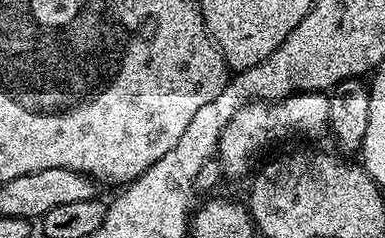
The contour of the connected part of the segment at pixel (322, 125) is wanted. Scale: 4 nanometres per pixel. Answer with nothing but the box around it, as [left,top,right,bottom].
[216,92,330,177]

